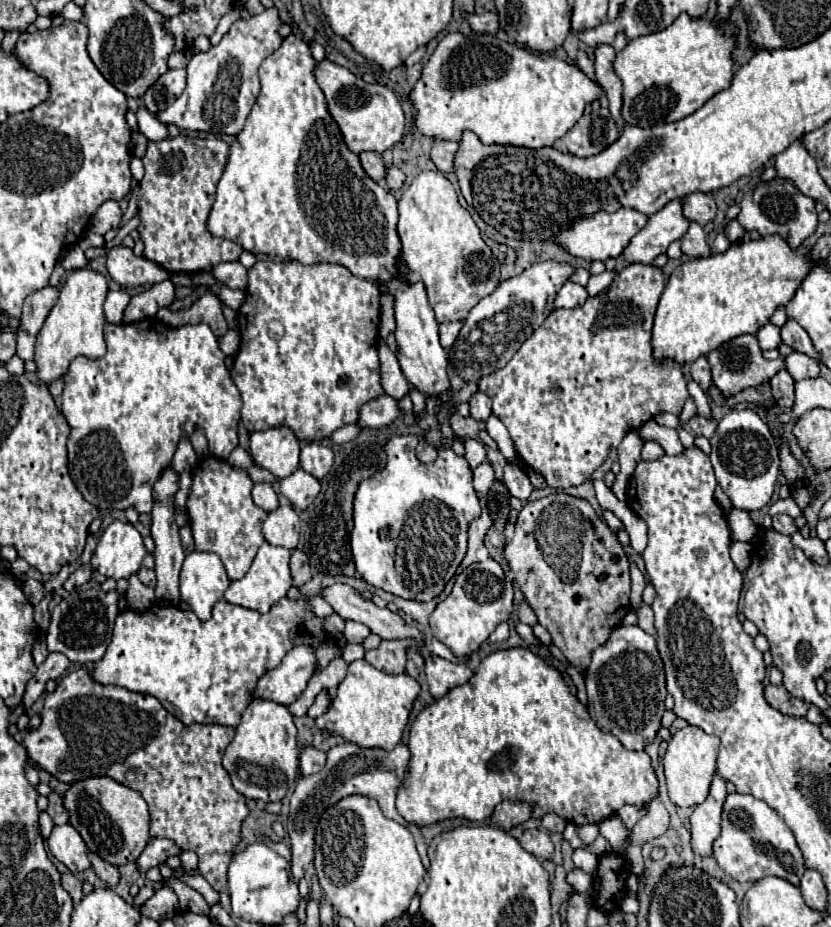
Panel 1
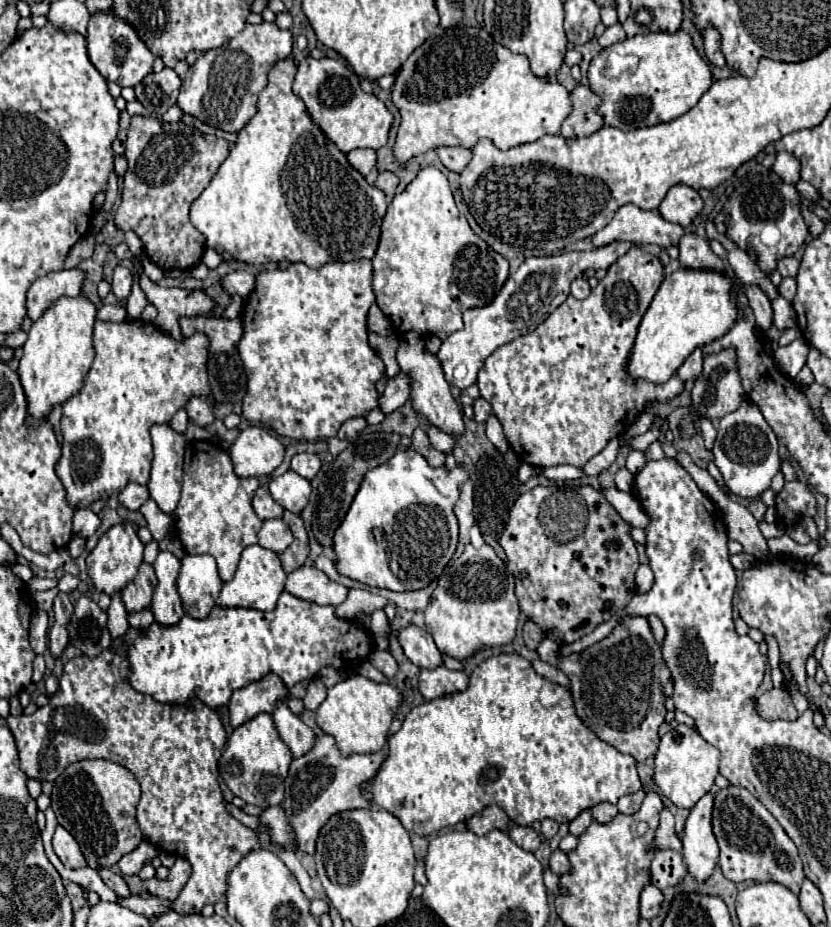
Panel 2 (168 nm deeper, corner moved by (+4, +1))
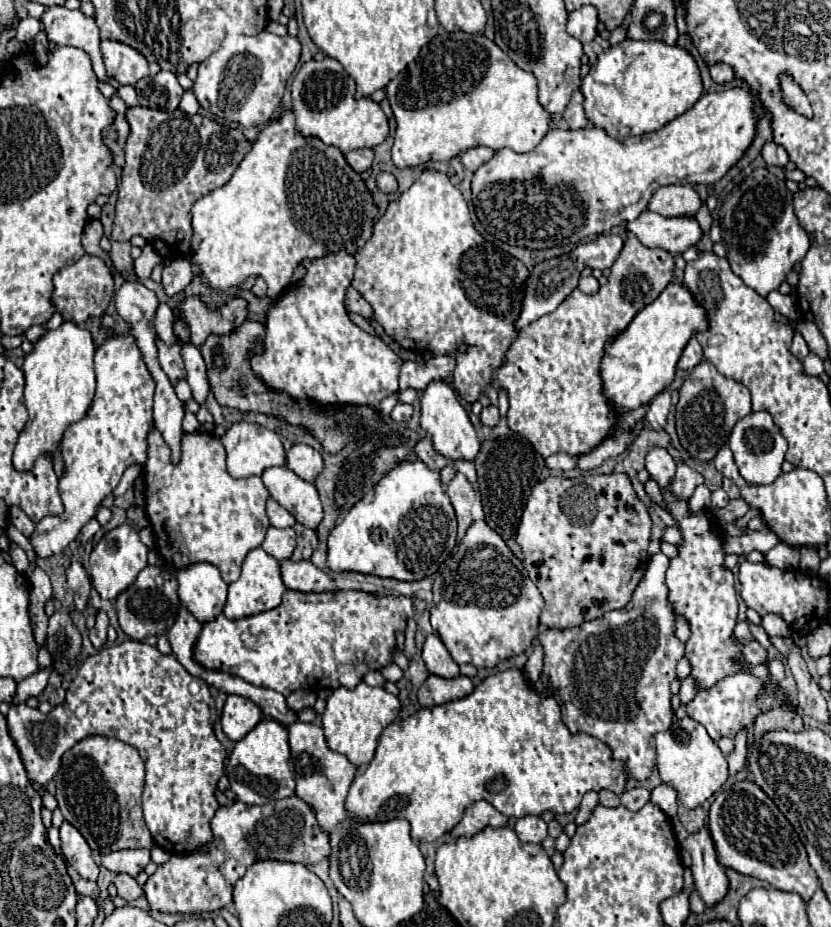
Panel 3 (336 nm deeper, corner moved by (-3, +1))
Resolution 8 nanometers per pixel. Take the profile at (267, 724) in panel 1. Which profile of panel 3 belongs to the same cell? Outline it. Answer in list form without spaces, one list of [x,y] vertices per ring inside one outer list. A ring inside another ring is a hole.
[[[264,718],[254,730],[250,730],[242,740],[236,742],[228,764],[226,776],[230,780],[232,792],[244,804],[268,804],[282,798],[294,796],[294,778],[290,774],[290,744],[286,738],[286,728],[272,720]]]

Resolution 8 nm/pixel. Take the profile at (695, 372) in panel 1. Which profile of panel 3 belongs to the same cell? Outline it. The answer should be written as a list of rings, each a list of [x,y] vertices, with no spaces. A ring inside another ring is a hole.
[[[692,338],[692,340],[686,344],[686,348],[684,348],[684,354],[682,354],[680,362],[678,362],[678,368],[682,368],[682,370],[692,370],[696,364],[702,362],[702,358],[704,358],[702,346],[698,344],[696,338]]]

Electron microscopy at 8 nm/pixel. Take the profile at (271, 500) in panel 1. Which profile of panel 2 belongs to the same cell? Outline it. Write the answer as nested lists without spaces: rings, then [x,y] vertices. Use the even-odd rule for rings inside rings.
[[[261,486],[255,492],[253,508],[255,508],[255,512],[257,512],[257,516],[261,520],[271,520],[271,518],[281,518],[283,516],[283,508],[271,498],[271,494],[269,494],[269,490],[265,486]]]

